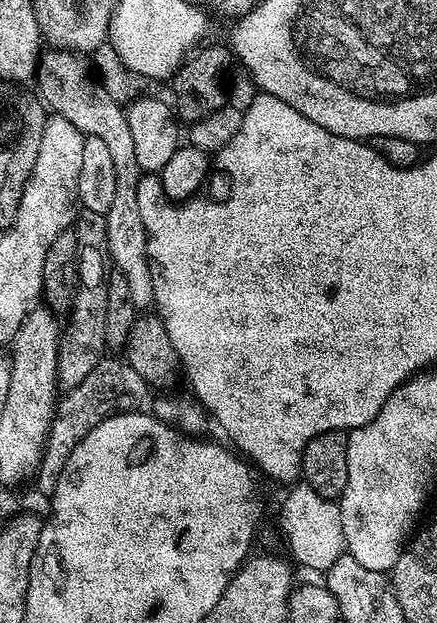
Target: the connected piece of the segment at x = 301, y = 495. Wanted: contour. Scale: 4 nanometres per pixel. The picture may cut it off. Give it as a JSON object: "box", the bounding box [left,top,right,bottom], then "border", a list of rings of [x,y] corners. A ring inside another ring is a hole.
{"box":[278,481,346,573],"border":[[[305,481],[291,486],[287,491],[290,492],[282,503],[278,519],[282,522],[282,533],[294,554],[293,562],[298,562],[302,567],[311,567],[318,573],[325,573],[346,551],[344,525],[340,521],[337,502],[320,497],[320,493],[316,493]]]}

